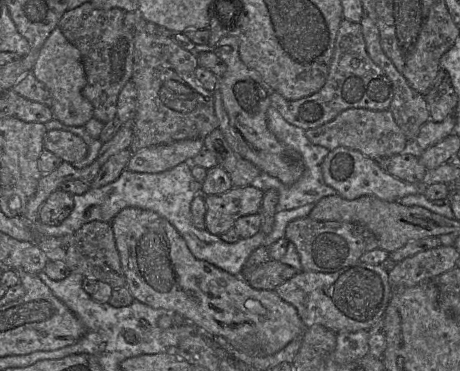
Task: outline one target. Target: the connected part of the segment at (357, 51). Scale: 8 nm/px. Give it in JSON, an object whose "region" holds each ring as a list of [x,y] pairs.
{"region":[[[342,19],[324,86],[318,92],[298,100],[288,100],[273,91],[269,98],[270,106],[288,123],[306,131],[330,122],[347,109],[388,110],[393,99],[393,86],[384,71],[368,55],[360,23]]]}

